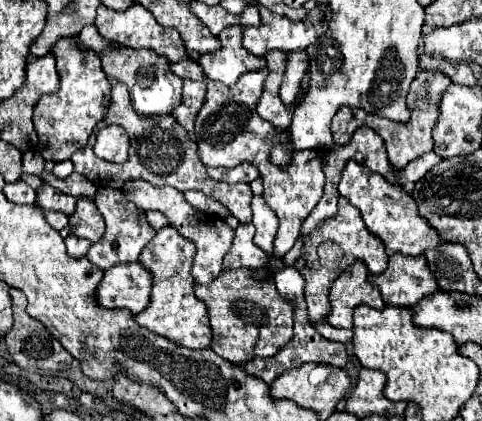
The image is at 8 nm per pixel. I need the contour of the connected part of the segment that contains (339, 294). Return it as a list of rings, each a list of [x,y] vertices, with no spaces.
[[[354,262],[344,270],[330,286],[330,314],[324,318],[334,328],[352,328],[352,312],[358,304],[368,304],[370,308],[382,310],[384,302],[374,284],[368,284],[368,270],[362,262]]]

